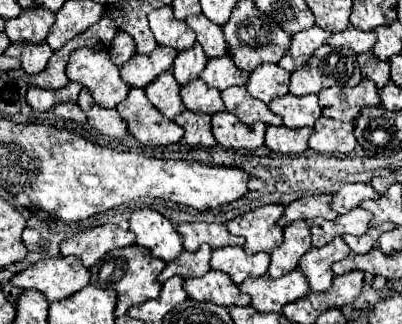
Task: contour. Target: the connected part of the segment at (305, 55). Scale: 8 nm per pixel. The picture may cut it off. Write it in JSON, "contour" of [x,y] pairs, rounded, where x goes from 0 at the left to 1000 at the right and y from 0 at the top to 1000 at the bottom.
{"contour":[[[779,80],[769,93],[754,93],[754,99],[739,99],[739,111],[729,111],[724,123],[724,148],[719,160],[699,179],[694,204],[709,210],[714,222],[734,222],[734,216],[749,216],[749,204],[759,204],[759,191],[779,173],[779,160],[803,142],[813,130],[823,105],[799,93],[791,80]]]}

